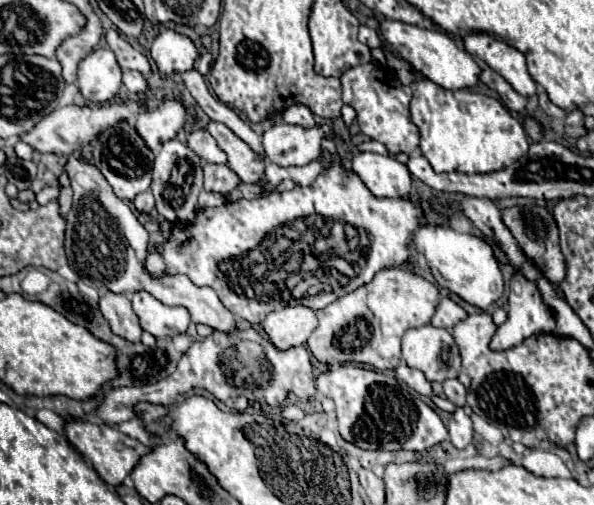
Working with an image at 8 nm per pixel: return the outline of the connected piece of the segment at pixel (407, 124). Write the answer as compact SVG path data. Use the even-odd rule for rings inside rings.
M373 62L359 64L341 76L341 88L343 102L357 112L357 124L365 136L385 144L393 154L403 152L411 156L419 148L419 130L409 120L409 100L413 92L409 86L403 86L391 72L373 66Z

